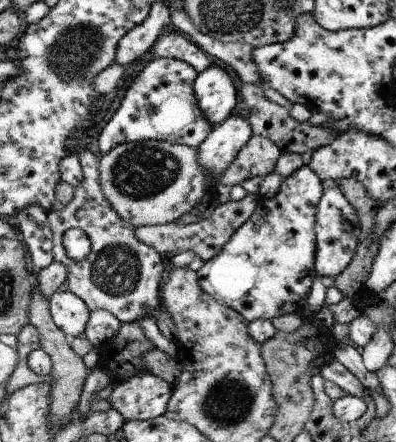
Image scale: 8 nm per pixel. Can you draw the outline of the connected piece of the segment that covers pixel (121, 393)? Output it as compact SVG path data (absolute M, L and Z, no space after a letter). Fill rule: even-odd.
M143 372L117 381L109 402L125 421L154 419L164 415L173 388L167 381Z

